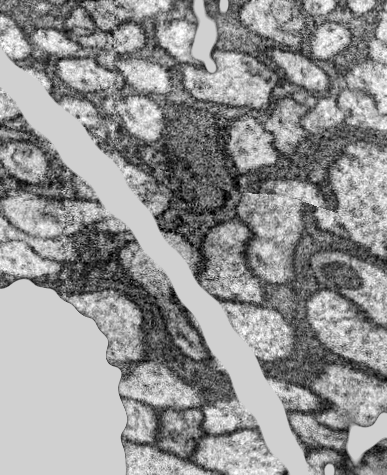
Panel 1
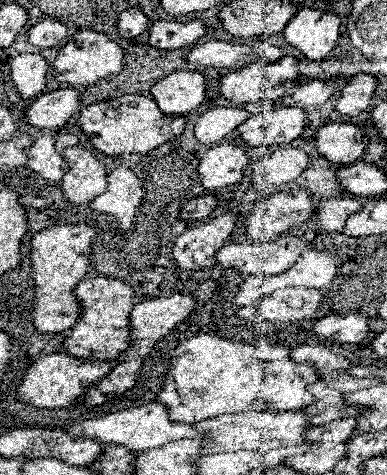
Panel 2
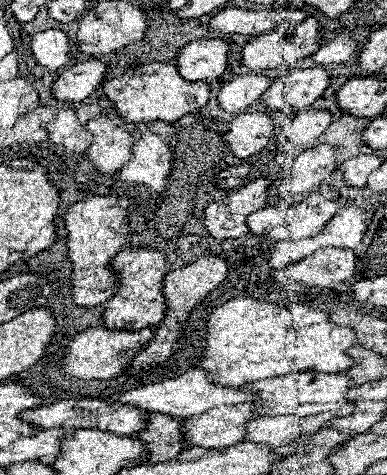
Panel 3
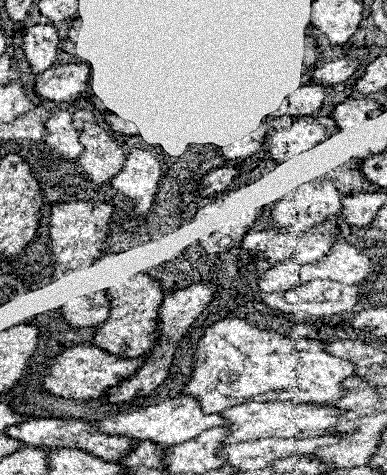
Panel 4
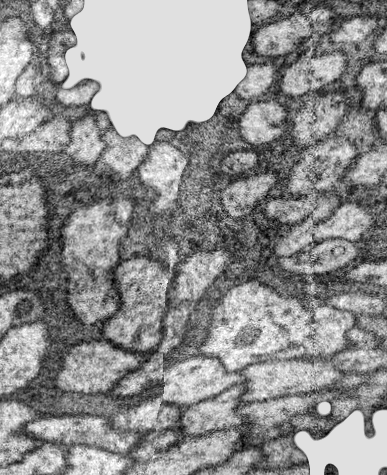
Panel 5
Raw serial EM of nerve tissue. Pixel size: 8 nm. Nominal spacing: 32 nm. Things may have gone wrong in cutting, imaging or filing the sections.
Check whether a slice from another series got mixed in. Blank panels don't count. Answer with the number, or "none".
none

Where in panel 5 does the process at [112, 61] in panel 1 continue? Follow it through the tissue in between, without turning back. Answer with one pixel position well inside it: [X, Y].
[252, 83]

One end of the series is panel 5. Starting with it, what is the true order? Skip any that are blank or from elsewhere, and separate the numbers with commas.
5, 4, 2, 3, 1

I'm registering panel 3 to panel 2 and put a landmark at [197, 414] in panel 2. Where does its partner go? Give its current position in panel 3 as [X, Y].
[235, 380]

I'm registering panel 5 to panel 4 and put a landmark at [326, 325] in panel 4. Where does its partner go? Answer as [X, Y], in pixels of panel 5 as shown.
[333, 278]

